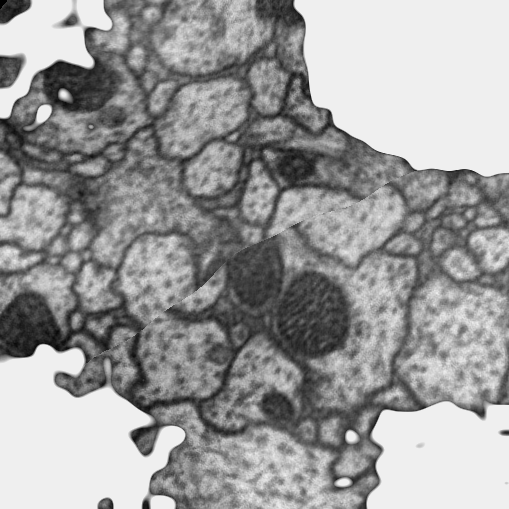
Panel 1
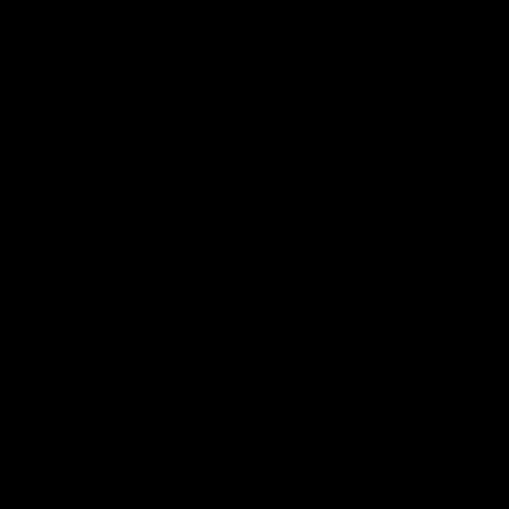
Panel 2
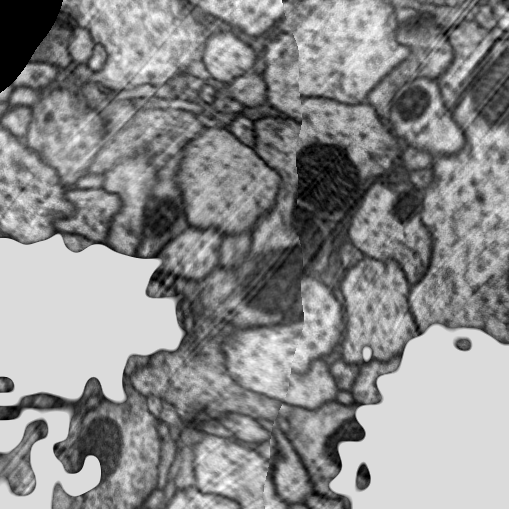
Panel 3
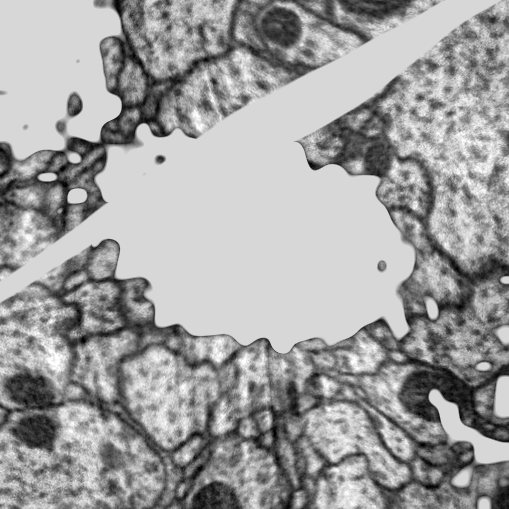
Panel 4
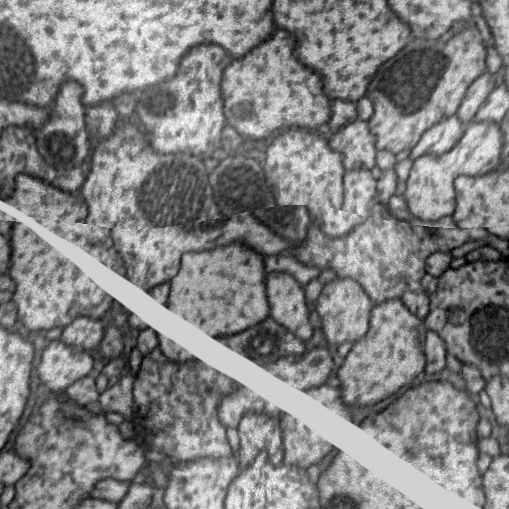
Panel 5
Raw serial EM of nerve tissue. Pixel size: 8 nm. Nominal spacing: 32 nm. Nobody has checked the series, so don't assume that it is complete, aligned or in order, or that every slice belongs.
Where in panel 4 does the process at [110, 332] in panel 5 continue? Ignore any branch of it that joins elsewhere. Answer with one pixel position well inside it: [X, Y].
[131, 119]

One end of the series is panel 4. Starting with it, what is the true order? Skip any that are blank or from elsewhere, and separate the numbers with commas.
4, 3, 1, 5

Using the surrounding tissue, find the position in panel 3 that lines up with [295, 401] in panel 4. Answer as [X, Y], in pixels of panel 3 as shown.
[200, 420]

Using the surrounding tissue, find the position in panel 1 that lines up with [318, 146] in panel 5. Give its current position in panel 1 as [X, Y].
[134, 304]

